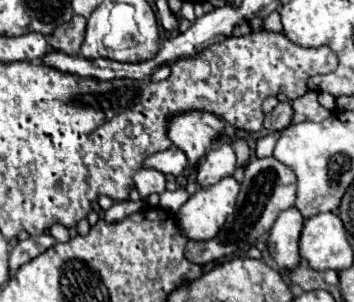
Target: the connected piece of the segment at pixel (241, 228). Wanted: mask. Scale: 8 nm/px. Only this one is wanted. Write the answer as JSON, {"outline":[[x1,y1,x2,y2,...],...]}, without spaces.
{"outline":[[254,157,246,167,236,211,228,217,224,229,210,241,188,241,186,257,198,265,206,265,246,251,260,235,268,233,280,211,294,207,294,201,296,201,296,175,292,173,292,169,276,161,276,157,262,159]]}

